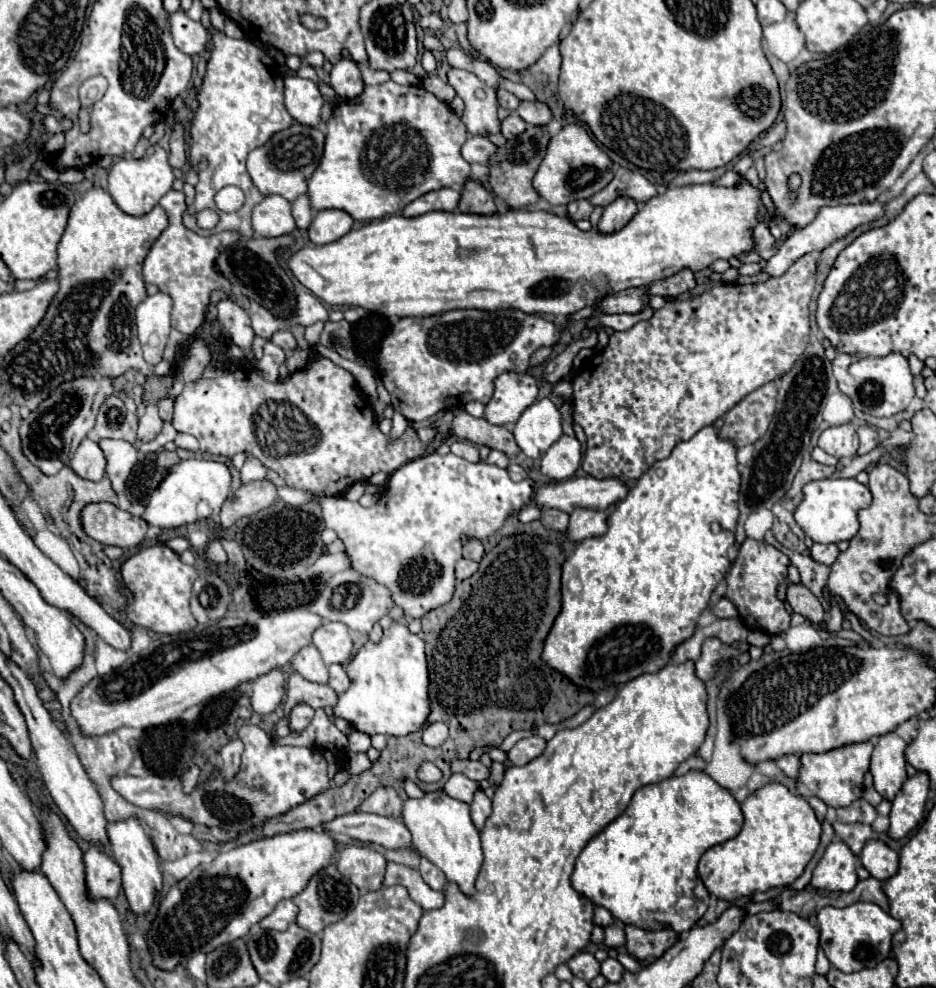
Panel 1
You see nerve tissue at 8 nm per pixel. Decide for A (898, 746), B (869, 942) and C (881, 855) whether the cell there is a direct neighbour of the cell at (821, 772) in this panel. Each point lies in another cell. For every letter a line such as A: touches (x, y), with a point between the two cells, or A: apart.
A: touches (871, 756)
B: apart
C: apart

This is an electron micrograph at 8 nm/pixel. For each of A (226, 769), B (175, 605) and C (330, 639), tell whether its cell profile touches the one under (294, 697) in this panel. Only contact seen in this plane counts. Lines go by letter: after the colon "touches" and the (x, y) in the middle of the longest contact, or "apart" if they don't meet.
A: apart
B: apart
C: apart

